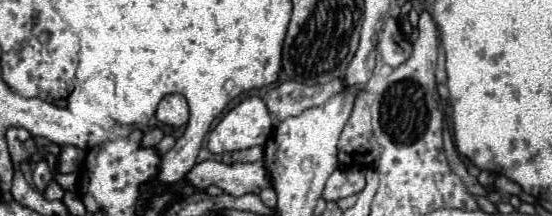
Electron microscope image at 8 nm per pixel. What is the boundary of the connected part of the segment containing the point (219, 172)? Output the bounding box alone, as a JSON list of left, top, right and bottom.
[186,160,272,198]

